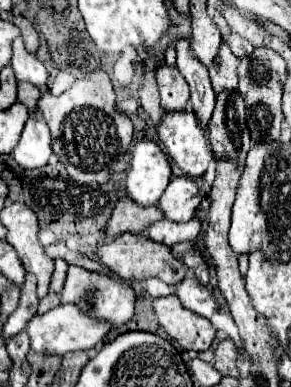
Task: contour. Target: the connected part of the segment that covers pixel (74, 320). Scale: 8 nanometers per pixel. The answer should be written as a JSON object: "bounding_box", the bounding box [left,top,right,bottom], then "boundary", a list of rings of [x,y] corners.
{"bounding_box":[27,304,109,356],"boundary":[[[65,304],[57,306],[41,316],[33,316],[27,324],[27,334],[31,340],[31,350],[37,354],[47,354],[47,356],[63,356],[67,352],[77,352],[77,350],[91,350],[99,348],[109,332],[109,324],[103,320],[95,320],[83,312],[79,312],[77,306]]]}

